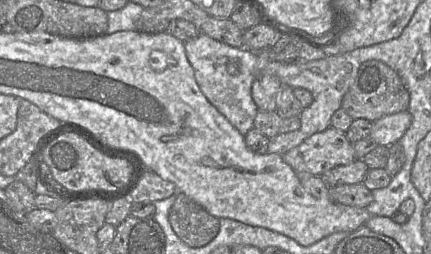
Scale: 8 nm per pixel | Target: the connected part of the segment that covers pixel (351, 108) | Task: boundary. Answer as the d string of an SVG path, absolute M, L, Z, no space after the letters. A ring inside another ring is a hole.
M377 60L363 63L345 93L341 108L353 119L374 122L384 116L406 111L409 107L409 92L402 79L392 68Z

